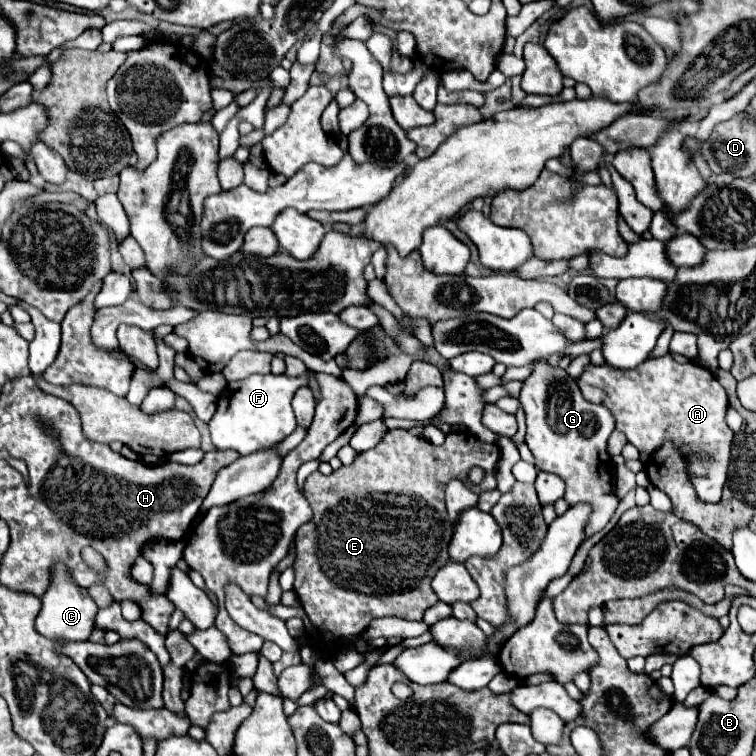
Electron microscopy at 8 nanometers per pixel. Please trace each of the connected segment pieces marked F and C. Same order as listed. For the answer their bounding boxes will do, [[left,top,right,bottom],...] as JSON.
[[209,370,309,456],[35,564,97,642]]

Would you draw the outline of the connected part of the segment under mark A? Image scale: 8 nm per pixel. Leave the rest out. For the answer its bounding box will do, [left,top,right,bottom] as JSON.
[577,354,733,502]

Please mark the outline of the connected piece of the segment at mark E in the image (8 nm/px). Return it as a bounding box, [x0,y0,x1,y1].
[293,430,499,646]

